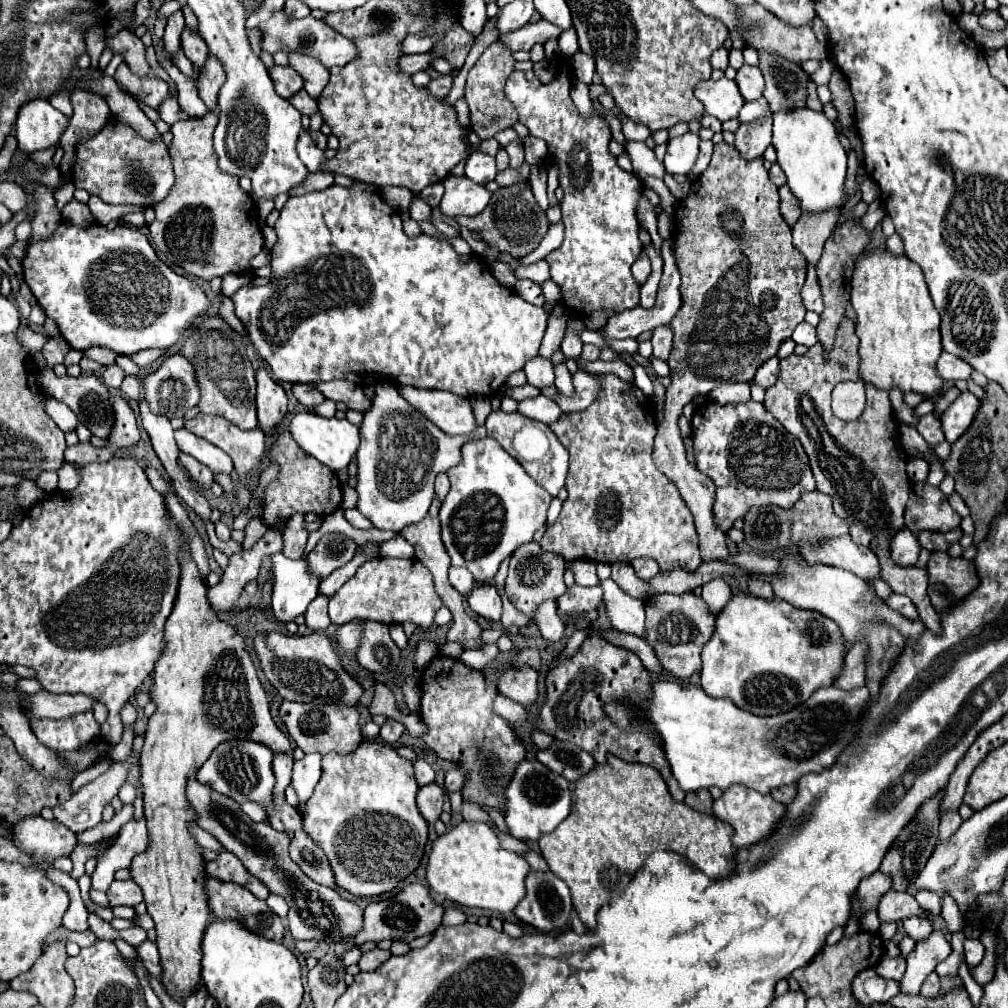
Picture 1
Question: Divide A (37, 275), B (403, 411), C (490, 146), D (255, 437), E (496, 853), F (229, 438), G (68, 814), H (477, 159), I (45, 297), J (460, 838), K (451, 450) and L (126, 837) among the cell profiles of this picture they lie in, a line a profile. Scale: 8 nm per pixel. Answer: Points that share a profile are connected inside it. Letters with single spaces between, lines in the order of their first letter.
A I
B K
C
D F
E J
G
H
L

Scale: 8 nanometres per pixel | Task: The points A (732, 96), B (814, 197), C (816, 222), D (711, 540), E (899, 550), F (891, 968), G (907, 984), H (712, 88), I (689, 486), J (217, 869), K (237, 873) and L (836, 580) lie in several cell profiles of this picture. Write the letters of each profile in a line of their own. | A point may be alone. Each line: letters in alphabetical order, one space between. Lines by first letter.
A H
B
C
D I
E
F
G
J K
L

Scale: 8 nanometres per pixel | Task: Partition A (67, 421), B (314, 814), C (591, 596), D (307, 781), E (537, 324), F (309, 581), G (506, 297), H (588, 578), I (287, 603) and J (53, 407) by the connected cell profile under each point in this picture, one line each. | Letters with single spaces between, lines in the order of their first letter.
A J
B
C
D
E G
F I
H

